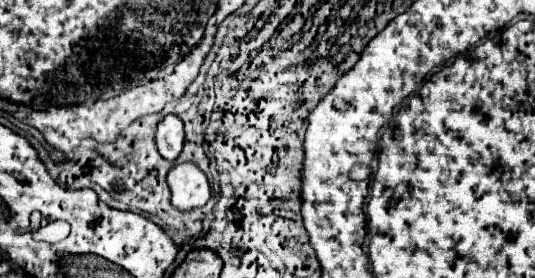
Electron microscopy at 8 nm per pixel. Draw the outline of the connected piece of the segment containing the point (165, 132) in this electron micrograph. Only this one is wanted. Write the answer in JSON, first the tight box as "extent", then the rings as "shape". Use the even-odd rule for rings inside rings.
{"extent":[157,115,183,161],"shape":[[[167,115],[157,127],[157,147],[167,161],[175,161],[183,149],[183,121],[177,115]]]}

